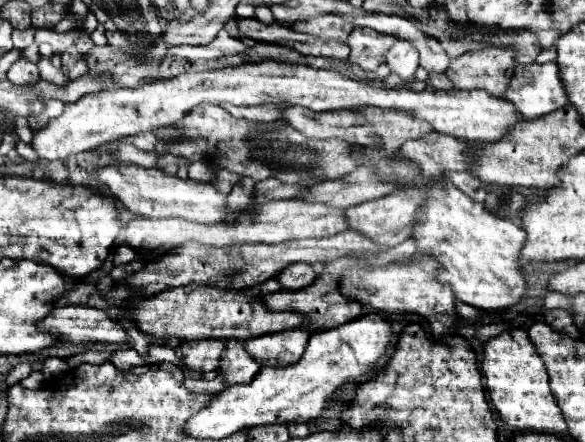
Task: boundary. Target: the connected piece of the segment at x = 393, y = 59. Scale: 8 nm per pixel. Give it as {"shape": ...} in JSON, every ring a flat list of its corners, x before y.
{"shape":[[397,40,387,54,387,66,407,84,413,80,413,74,419,68,419,54,409,40]]}

